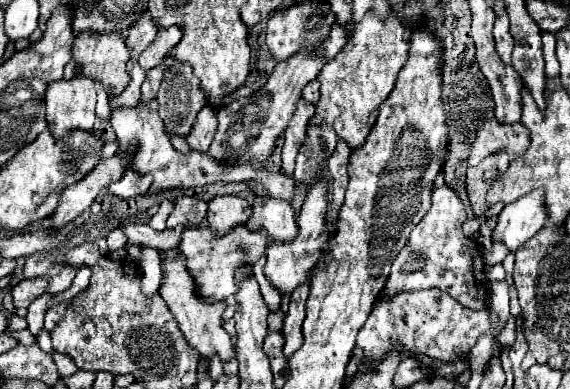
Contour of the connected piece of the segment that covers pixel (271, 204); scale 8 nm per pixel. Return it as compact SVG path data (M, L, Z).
M255 198L251 218L245 222L253 232L267 232L269 242L291 242L295 240L297 222L295 212L289 202L271 200L271 198Z

